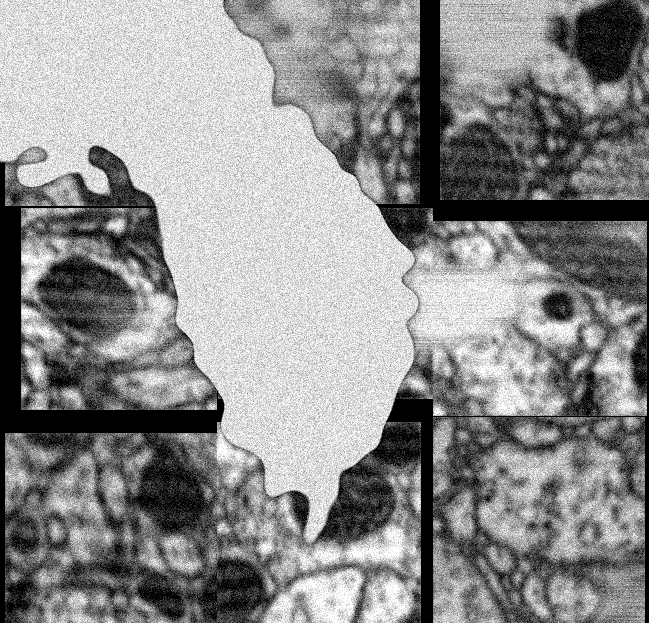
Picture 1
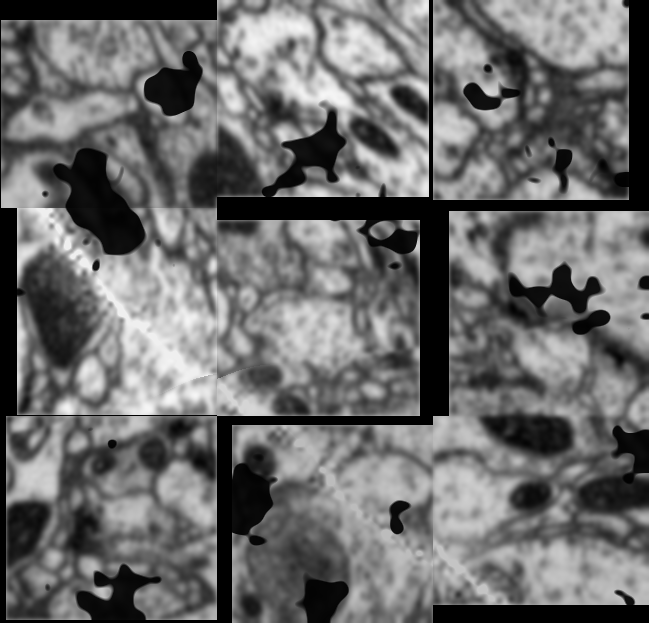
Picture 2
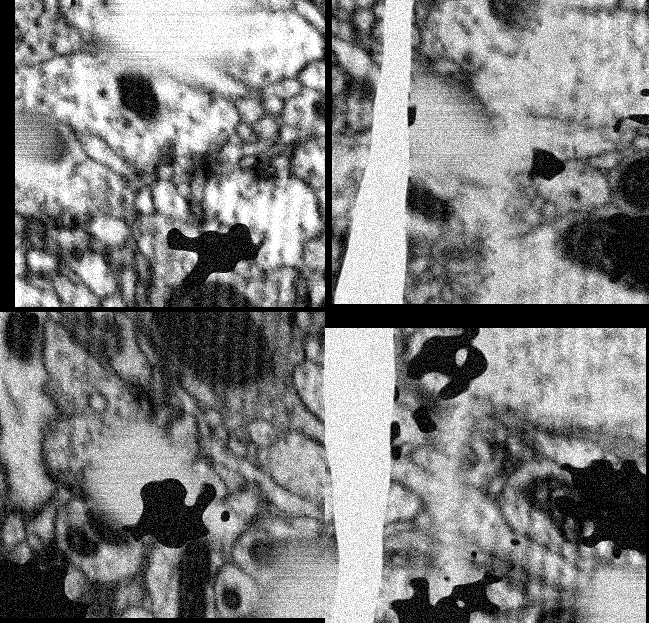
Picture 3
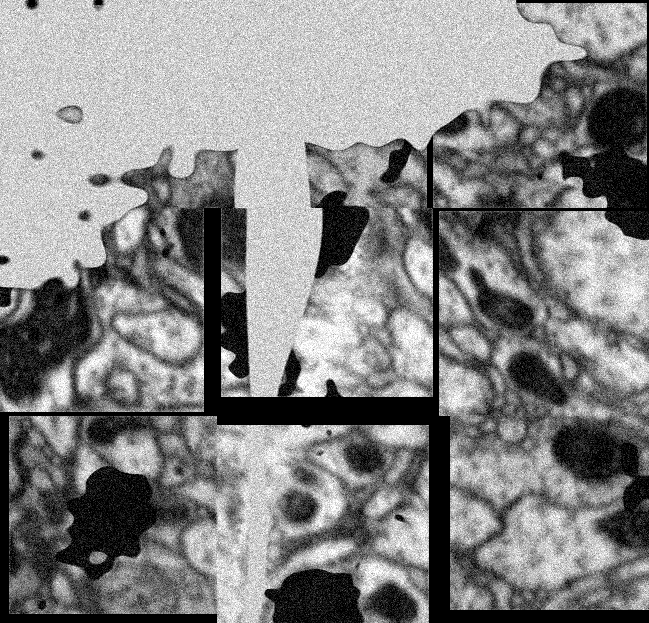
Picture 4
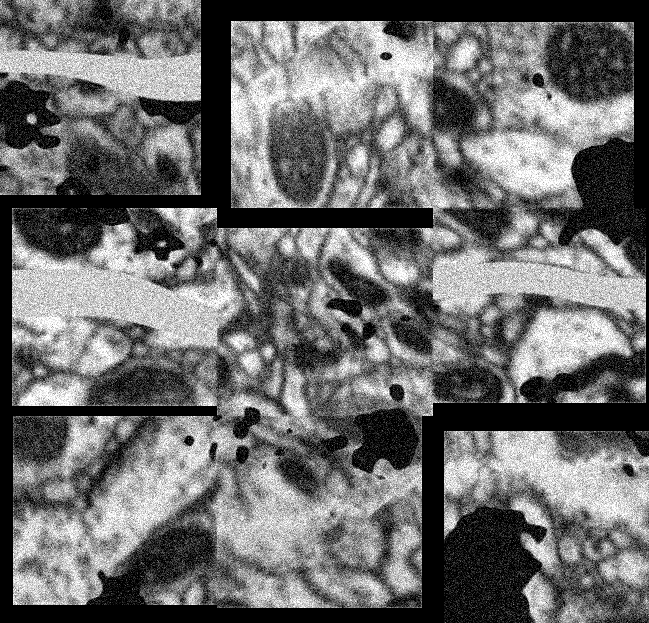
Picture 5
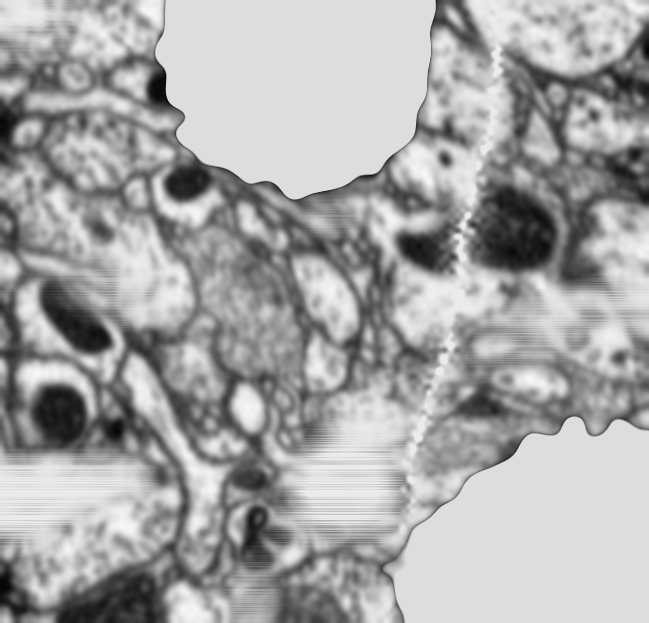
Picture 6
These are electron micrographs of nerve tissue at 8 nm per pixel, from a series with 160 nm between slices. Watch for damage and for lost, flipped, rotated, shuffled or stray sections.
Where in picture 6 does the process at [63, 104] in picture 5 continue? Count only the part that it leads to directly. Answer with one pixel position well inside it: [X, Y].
[30, 131]

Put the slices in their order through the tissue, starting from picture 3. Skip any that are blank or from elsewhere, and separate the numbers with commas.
3, 4, 2, 6, 5, 1

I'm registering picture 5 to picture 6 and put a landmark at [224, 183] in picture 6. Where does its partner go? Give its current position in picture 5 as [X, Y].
[472, 388]

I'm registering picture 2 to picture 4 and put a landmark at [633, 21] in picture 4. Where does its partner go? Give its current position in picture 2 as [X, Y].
[602, 39]

